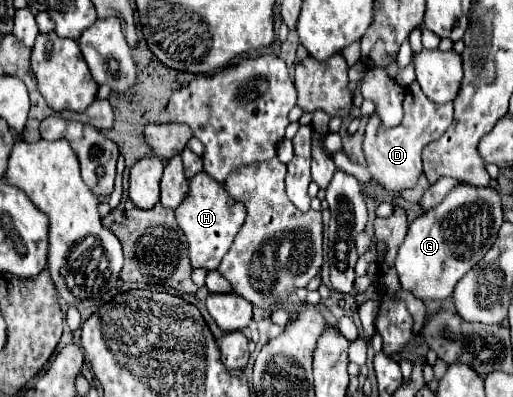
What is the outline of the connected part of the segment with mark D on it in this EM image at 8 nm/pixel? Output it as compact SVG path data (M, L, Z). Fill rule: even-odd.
M418 83L410 85L412 89L406 91L406 115L402 119L400 127L394 127L392 131L384 131L380 127L378 115L370 115L368 125L362 137L362 151L366 160L366 165L372 173L373 179L382 181L386 189L404 189L404 187L414 187L418 183L418 177L422 175L422 149L430 143L442 137L442 133L448 129L454 117L452 103L432 103L420 89Z

